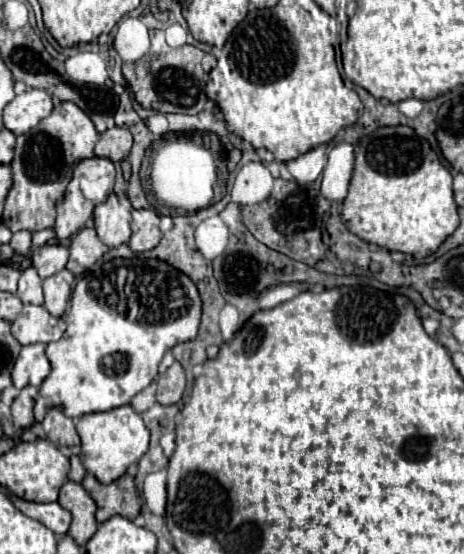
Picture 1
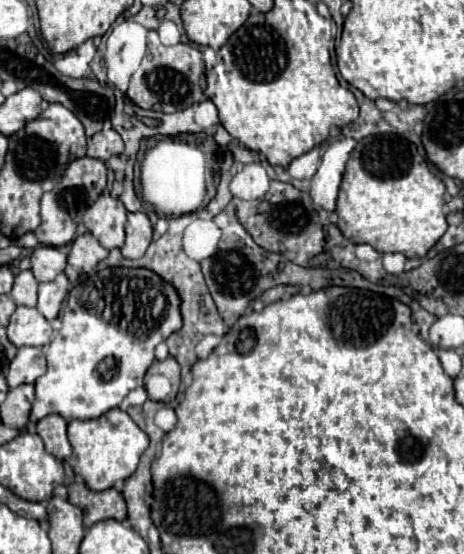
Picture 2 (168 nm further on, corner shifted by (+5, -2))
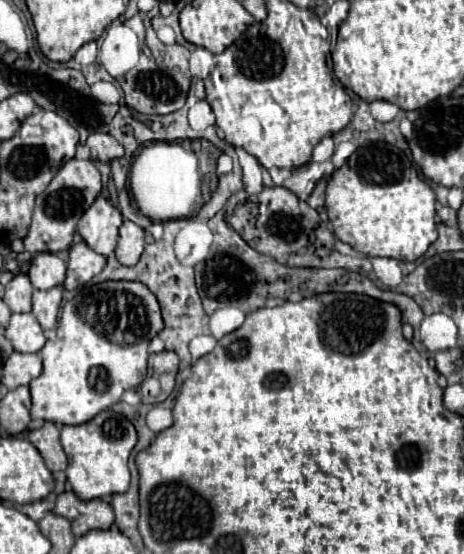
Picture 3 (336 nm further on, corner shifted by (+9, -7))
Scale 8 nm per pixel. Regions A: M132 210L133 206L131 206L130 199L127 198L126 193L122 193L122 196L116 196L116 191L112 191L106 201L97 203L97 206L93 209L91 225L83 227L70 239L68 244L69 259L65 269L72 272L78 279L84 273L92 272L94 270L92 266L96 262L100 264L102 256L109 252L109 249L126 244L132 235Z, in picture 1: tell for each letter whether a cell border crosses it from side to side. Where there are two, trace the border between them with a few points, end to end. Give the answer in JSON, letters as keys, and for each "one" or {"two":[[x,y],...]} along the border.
{"A":{"two":[[91,224],[97,236],[109,248]]}}

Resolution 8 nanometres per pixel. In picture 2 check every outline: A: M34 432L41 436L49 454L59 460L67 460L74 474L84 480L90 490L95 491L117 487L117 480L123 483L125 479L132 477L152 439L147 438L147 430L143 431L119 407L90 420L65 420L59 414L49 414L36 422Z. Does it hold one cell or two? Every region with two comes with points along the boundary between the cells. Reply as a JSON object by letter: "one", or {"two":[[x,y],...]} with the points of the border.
{"A":{"two":[[68,420],[66,434],[71,452],[67,460]]}}

